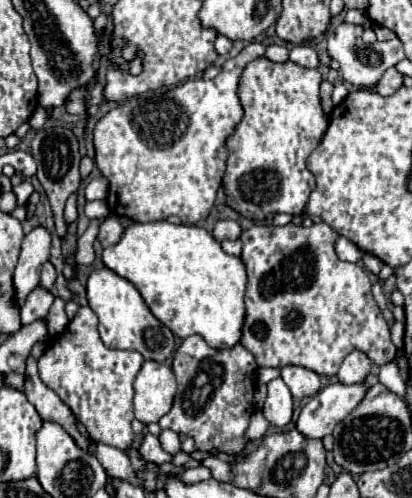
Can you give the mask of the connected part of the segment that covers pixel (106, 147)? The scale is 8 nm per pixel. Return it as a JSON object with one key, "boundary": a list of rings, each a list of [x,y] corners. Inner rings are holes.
{"boundary":[[[249,44],[223,64],[217,78],[195,78],[165,92],[135,96],[97,122],[95,164],[109,180],[107,204],[113,214],[135,222],[179,216],[183,224],[197,224],[209,216],[227,166],[225,142],[245,114],[237,94],[243,70],[263,56],[263,44]]]}

